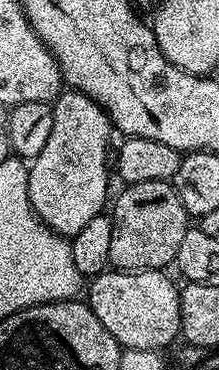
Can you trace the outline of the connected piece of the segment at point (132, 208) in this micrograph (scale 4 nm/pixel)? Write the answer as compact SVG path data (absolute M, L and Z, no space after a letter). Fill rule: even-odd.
M149 181L126 185L123 190L112 201L112 244L108 250L110 265L123 273L165 270L173 266L178 259L180 242L192 227L192 218L184 203L180 203L180 195L176 195L173 184L169 181Z

